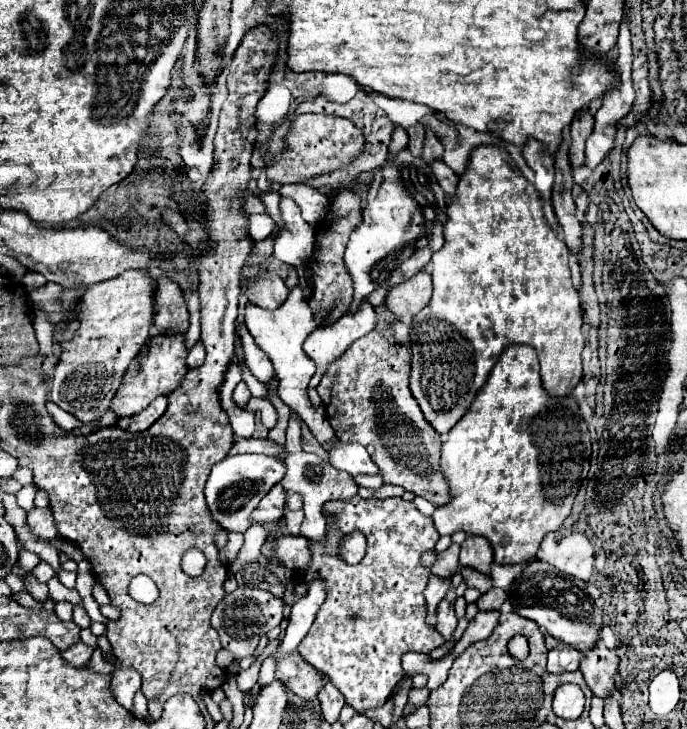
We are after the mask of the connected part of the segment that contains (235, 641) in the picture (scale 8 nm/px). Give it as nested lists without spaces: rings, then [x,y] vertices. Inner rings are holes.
[[[238,587],[234,593],[228,593],[214,609],[212,627],[218,631],[222,647],[228,649],[234,655],[234,659],[244,659],[256,651],[260,639],[268,631],[280,625],[284,617],[282,611],[284,611],[284,601],[276,599],[272,593],[262,591],[262,589]]]

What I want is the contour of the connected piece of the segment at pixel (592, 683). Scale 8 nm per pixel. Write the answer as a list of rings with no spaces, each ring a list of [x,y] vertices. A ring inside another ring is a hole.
[[[598,641],[590,651],[586,651],[580,671],[592,693],[600,699],[612,697],[612,689],[616,689],[616,673],[620,659],[614,651],[610,651],[602,641]]]

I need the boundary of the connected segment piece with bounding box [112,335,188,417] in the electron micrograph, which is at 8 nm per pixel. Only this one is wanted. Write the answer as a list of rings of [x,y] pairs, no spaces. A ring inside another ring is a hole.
[[[154,335],[150,341],[146,341],[146,345],[148,345],[146,359],[142,361],[140,367],[136,367],[136,363],[132,363],[132,367],[128,367],[124,381],[122,381],[116,397],[112,399],[112,411],[118,417],[140,413],[158,395],[172,393],[188,371],[188,367],[186,367],[188,351],[184,347],[184,335]]]

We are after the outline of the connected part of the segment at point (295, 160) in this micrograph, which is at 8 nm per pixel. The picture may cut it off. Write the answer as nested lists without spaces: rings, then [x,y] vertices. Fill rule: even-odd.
[[[298,115],[292,121],[292,131],[286,137],[288,149],[274,159],[274,163],[266,169],[268,179],[276,183],[300,183],[324,171],[334,171],[338,167],[348,165],[364,147],[362,129],[350,123],[344,117],[330,115]]]

